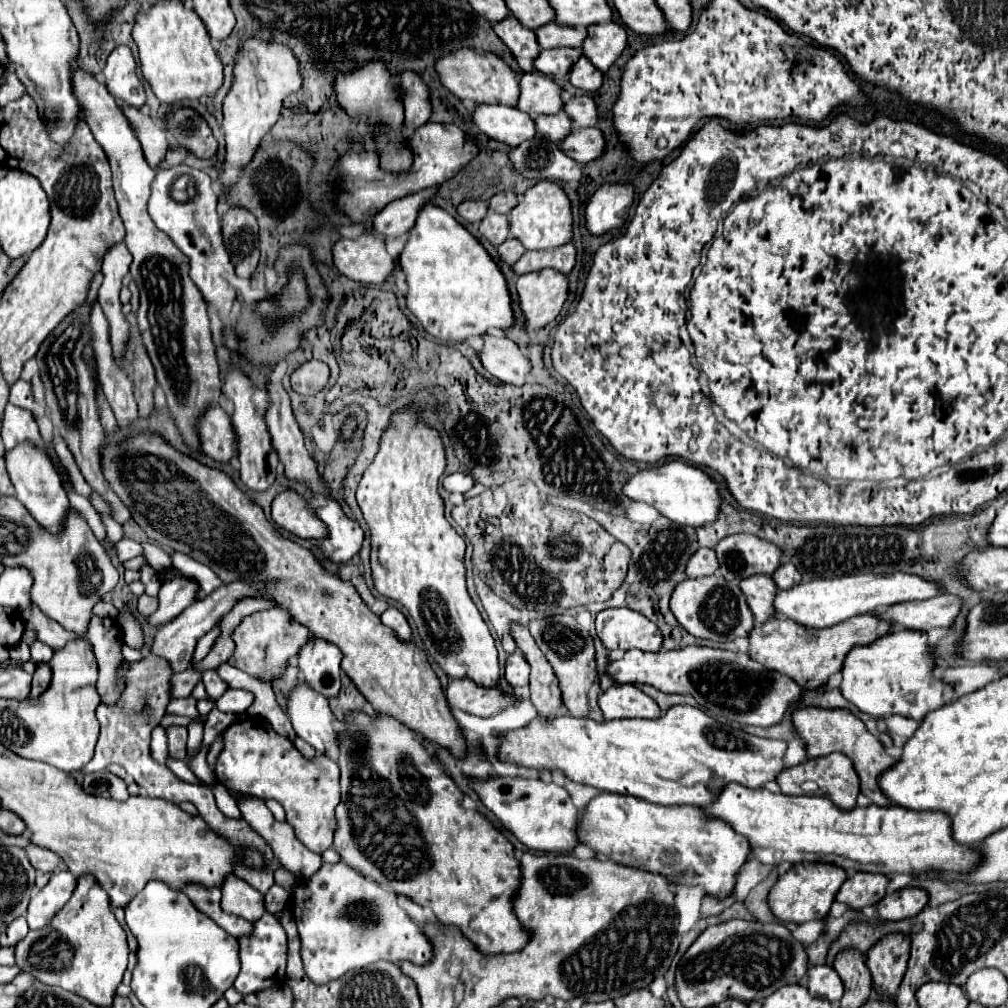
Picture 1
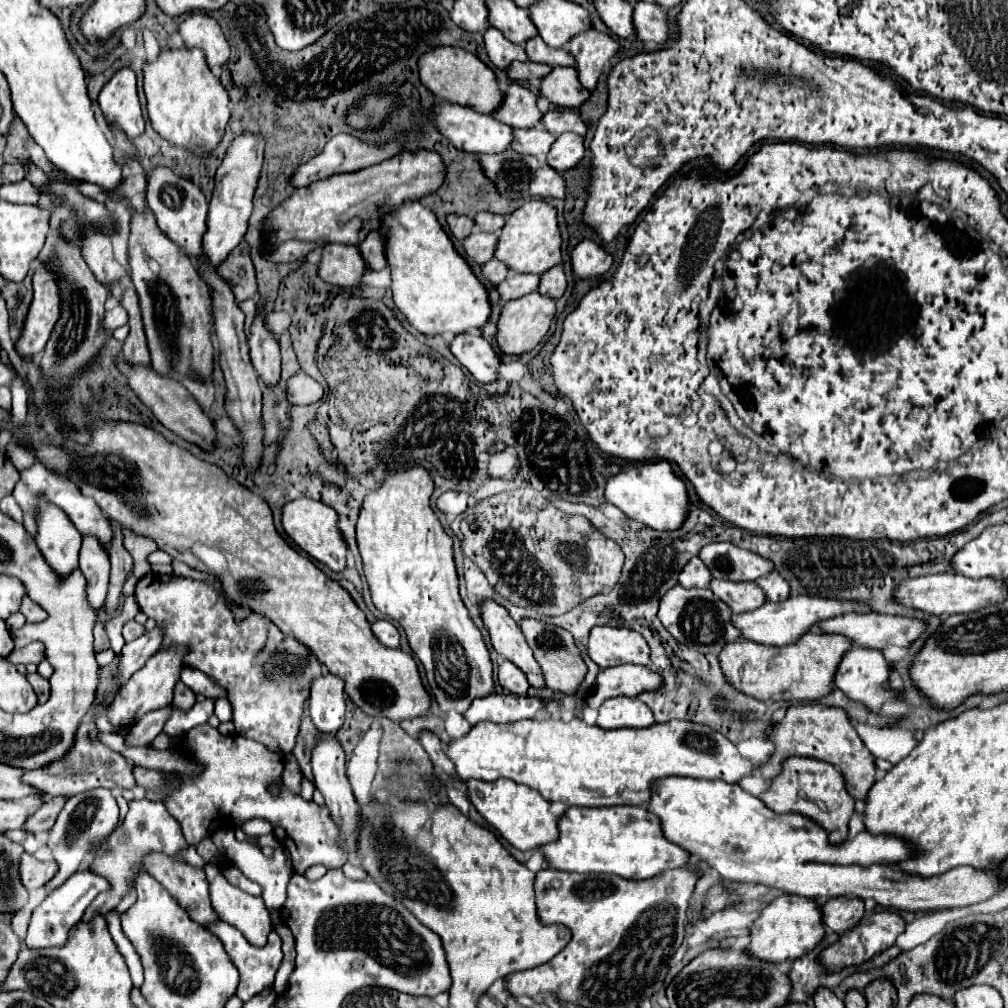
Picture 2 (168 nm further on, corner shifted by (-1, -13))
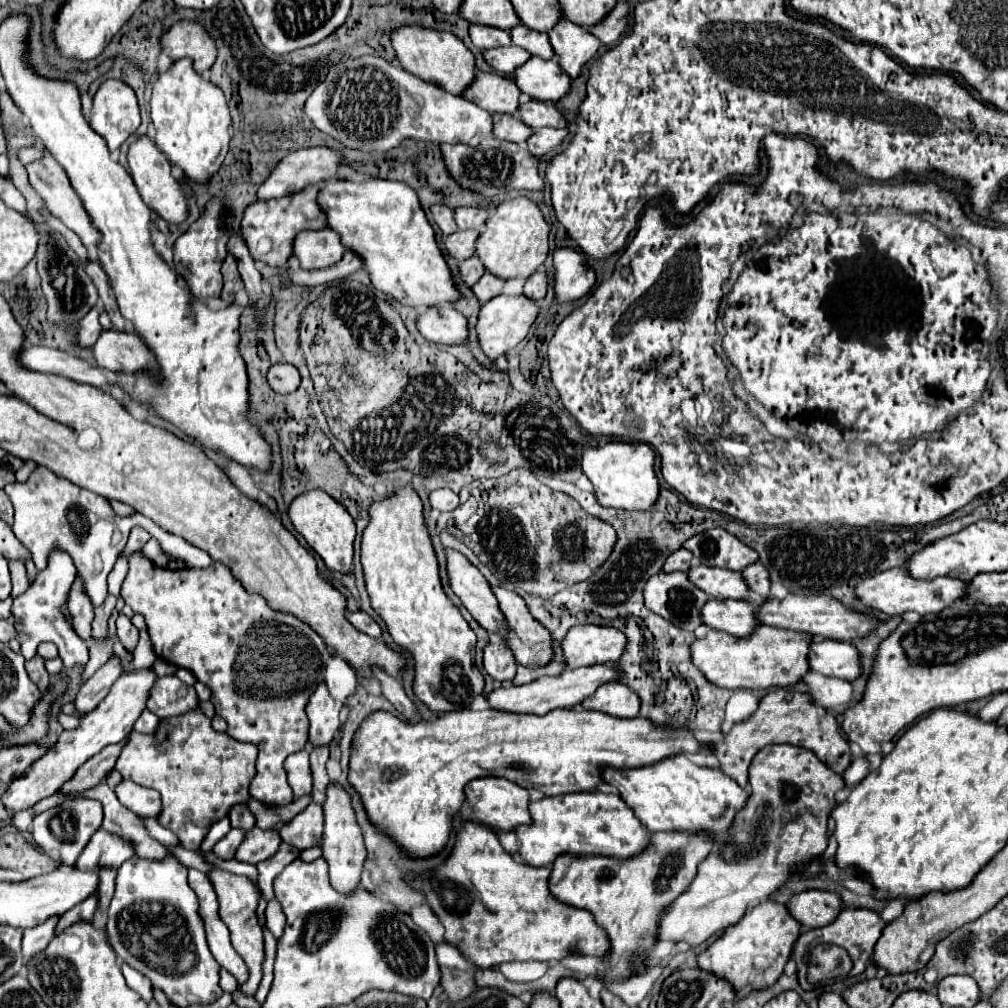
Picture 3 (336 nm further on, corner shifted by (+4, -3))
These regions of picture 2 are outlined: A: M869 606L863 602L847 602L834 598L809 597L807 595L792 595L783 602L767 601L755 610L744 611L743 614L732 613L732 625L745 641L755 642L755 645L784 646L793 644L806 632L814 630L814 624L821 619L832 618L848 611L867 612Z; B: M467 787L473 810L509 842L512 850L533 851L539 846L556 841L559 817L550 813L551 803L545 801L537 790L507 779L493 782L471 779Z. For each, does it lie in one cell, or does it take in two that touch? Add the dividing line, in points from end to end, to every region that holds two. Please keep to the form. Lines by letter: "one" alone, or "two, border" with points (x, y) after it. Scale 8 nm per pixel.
A: one
B: one

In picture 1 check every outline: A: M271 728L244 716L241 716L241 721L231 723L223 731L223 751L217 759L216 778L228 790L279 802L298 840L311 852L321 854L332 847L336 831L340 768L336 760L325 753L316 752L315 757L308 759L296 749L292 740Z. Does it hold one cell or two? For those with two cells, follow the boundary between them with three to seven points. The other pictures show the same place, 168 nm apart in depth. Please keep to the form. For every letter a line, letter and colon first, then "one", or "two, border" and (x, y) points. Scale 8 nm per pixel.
A: one

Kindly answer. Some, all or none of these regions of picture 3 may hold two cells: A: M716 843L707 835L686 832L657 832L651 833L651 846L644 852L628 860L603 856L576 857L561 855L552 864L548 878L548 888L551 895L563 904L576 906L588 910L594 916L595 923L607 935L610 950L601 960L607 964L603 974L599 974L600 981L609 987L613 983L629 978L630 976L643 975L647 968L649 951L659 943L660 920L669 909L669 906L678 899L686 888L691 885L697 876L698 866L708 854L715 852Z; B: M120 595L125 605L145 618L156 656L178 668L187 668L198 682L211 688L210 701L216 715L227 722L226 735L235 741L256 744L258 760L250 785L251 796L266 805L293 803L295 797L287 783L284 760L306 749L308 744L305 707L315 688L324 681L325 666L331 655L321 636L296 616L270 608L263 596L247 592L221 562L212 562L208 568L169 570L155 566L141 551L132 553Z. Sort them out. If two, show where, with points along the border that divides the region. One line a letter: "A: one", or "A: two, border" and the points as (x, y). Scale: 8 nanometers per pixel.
A: one
B: one

